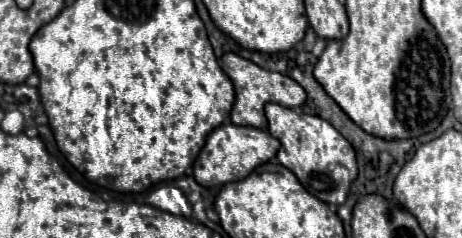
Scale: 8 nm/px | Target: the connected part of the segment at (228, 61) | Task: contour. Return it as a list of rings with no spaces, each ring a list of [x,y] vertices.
[[[228,52],[228,54],[222,56],[222,68],[230,76],[230,80],[234,84],[234,92],[236,92],[236,102],[234,102],[234,108],[232,108],[232,114],[230,114],[230,120],[234,124],[254,126],[254,128],[266,130],[264,104],[276,102],[276,104],[282,104],[282,106],[288,106],[288,108],[296,108],[306,100],[306,92],[296,82],[292,82],[292,78],[282,76],[278,72],[264,70],[264,68],[256,66],[254,62],[240,58],[234,52]]]

